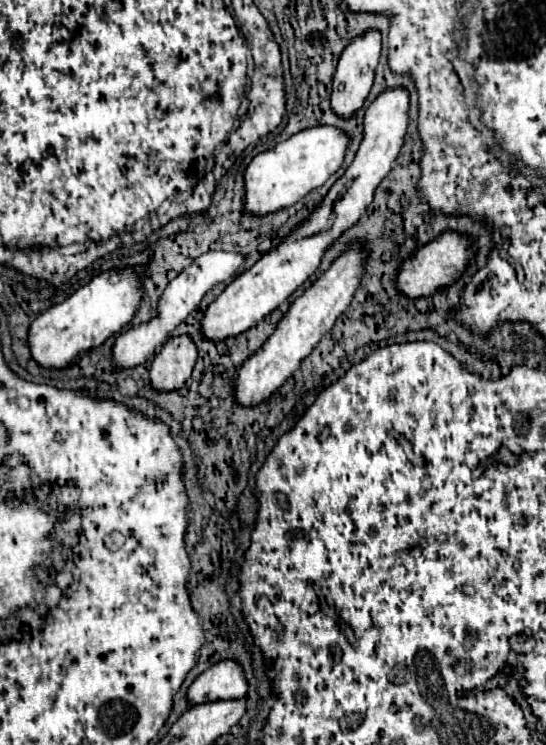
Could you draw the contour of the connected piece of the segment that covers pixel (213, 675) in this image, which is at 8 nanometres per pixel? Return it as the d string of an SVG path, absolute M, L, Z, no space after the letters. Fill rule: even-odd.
M221 660L205 670L189 686L187 698L191 704L203 704L213 700L231 700L247 696L247 676L245 668L235 660Z

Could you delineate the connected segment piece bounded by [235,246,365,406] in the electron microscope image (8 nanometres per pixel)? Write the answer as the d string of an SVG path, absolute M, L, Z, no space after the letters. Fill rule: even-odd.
M357 246L357 250L349 250L349 254L343 254L341 258L337 258L337 262L333 262L333 266L311 288L307 288L303 296L299 296L291 304L285 318L277 324L275 334L265 342L265 346L257 354L253 354L241 366L237 376L237 390L235 390L239 404L255 406L267 400L299 368L301 360L311 354L311 350L317 346L323 334L327 334L333 328L335 320L349 306L355 294L355 286L359 286L361 254L365 254L365 250Z

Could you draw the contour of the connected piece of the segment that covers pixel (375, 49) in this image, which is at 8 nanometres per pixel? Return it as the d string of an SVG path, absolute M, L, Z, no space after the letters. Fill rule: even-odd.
M367 30L361 38L355 38L341 54L337 72L333 78L333 92L331 92L331 110L335 116L347 120L357 114L357 110L363 106L375 78L377 60L381 54L381 34L375 30Z

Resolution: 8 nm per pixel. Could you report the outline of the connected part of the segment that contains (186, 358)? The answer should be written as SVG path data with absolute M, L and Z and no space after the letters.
M187 336L169 338L151 364L151 386L157 390L177 390L191 376L197 362L197 346Z

